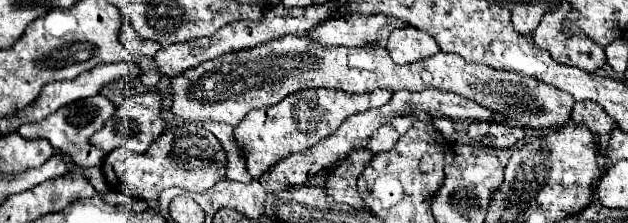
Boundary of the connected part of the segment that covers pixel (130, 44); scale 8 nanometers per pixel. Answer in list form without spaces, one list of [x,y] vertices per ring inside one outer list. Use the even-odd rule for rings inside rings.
[[[128,22],[122,24],[122,32],[120,32],[120,42],[124,44],[124,48],[128,50],[128,54],[132,58],[146,58],[146,56],[154,56],[162,46],[158,42],[152,40],[144,40],[138,38],[138,34],[132,30],[132,26]]]

